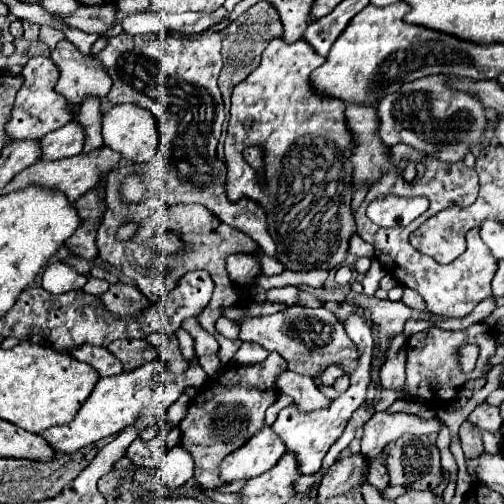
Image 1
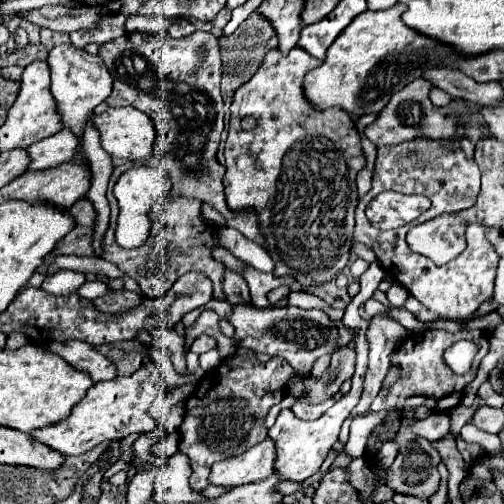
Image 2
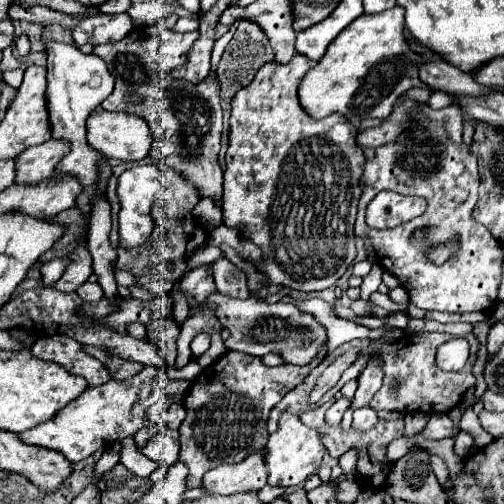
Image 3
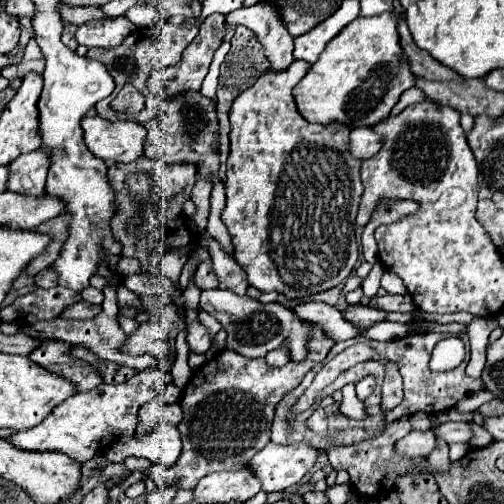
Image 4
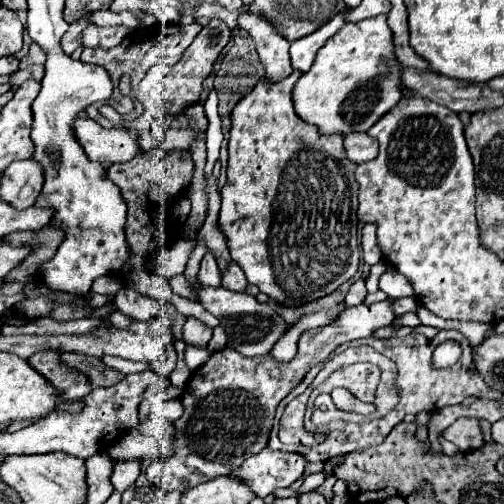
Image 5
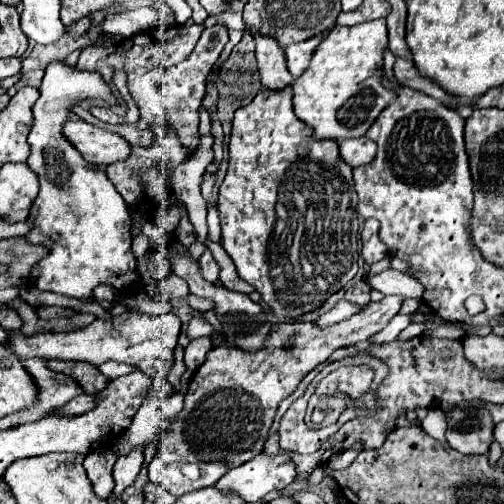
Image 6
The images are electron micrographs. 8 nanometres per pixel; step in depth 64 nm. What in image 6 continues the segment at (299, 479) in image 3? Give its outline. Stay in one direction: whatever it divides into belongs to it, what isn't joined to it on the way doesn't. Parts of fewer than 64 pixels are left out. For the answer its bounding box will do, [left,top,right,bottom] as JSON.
[216,454,296,502]

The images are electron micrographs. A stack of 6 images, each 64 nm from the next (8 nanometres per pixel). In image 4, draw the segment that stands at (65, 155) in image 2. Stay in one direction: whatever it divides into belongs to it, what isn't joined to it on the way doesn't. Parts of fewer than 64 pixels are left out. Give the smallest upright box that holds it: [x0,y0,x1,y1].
[6,148,48,196]

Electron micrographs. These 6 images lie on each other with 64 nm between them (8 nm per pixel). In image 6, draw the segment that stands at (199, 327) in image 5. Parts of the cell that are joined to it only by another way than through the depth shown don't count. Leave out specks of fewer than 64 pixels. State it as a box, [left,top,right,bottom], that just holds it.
[187,318,214,340]

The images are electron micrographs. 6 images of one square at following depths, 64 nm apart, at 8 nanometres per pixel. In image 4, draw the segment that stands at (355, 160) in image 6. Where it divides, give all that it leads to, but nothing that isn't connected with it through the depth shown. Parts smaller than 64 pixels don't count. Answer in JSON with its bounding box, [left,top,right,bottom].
[350,128,382,160]

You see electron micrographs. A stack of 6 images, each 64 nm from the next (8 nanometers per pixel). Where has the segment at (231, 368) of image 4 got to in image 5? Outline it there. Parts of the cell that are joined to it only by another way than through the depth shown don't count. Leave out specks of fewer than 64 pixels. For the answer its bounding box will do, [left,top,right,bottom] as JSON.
[148,298,396,492]

